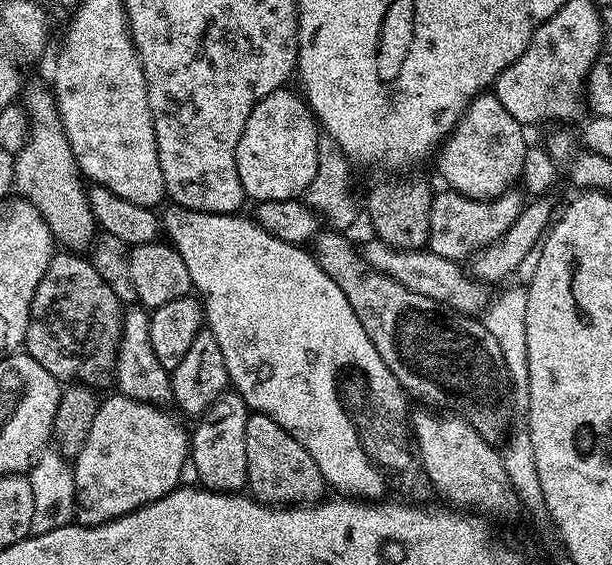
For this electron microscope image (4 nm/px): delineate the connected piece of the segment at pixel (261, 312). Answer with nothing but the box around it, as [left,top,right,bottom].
[161,204,409,500]

